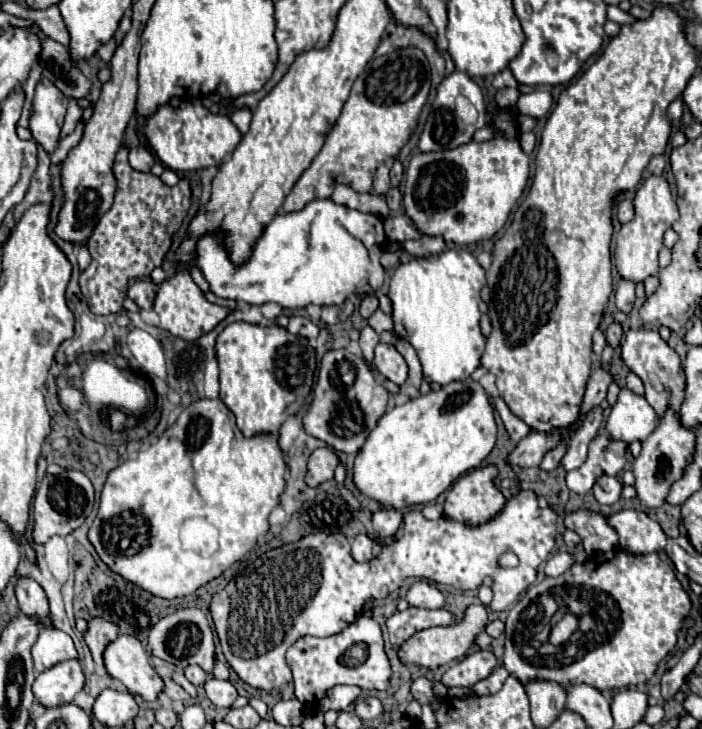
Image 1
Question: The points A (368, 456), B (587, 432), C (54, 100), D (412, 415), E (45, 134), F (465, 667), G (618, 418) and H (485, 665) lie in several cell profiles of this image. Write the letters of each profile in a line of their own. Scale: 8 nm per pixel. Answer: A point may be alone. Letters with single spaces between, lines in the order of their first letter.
A D
B
C E
F H
G

